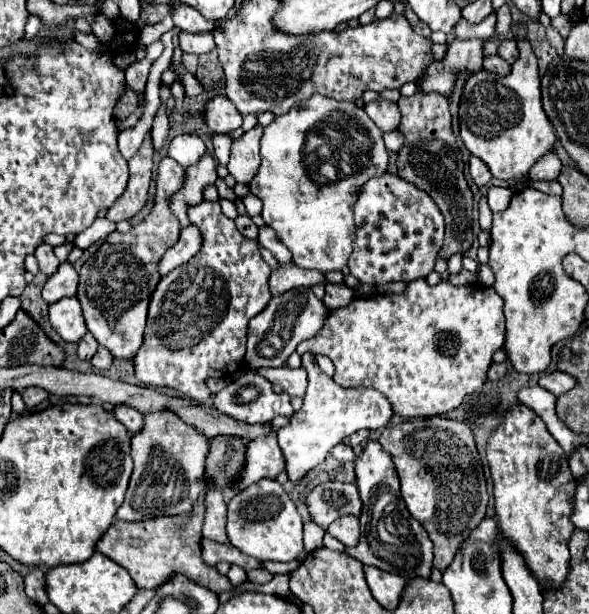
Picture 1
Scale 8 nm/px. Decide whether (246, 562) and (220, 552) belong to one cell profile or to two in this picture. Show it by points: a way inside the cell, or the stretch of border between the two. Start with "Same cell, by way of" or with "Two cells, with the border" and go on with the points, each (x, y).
Same cell, by way of (233, 557)

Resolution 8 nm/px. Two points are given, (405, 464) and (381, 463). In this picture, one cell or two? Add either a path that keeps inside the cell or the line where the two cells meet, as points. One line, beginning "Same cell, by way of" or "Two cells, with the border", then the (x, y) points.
Two cells, with the border (378, 438), (381, 447), (392, 455), (392, 460), (399, 476), (401, 497), (406, 503), (408, 512), (410, 512), (412, 518), (415, 518)

